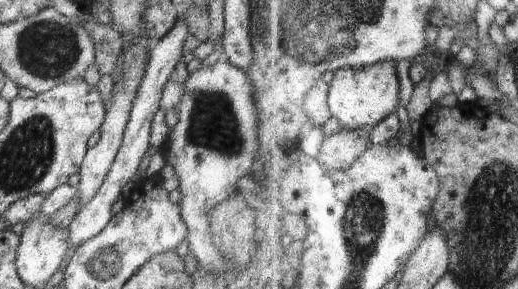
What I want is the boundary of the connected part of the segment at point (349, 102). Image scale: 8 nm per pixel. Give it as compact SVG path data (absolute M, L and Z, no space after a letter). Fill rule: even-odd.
M383 62L365 68L341 68L334 73L329 104L333 117L344 127L370 130L397 112L402 102L402 84L398 62Z

